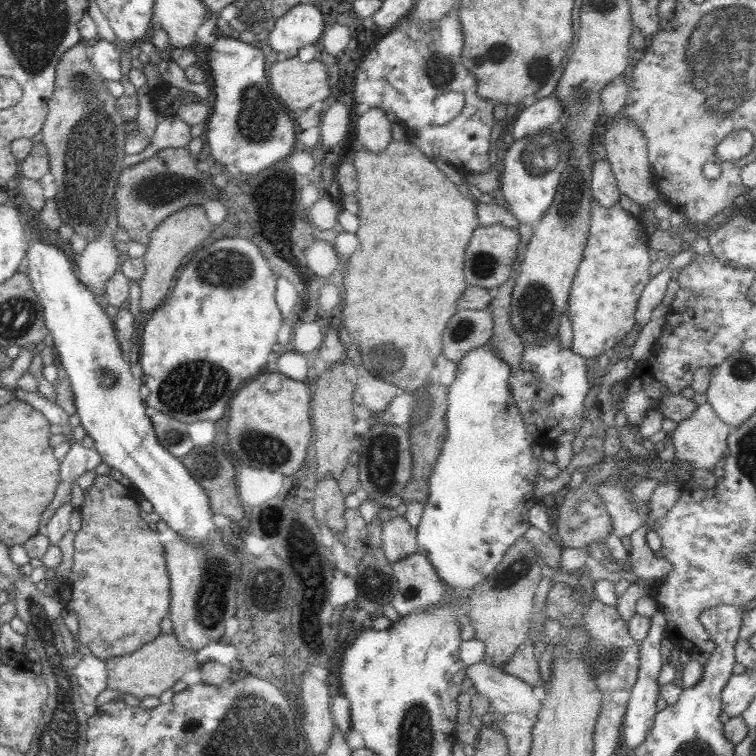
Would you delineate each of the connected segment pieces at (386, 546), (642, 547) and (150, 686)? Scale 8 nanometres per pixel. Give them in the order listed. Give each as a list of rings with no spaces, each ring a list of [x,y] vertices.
[[[394,512],[392,518],[382,523],[382,546],[389,562],[402,560],[418,550],[416,540],[417,529],[405,519]]]
[[[643,523],[629,536],[631,546],[629,558],[632,564],[631,572],[638,577],[638,581],[642,580],[654,585],[670,572],[672,564],[664,557],[654,555],[653,550],[646,545],[646,533],[649,530],[650,528]]]
[[[160,632],[154,640],[143,644],[138,650],[124,656],[105,660],[108,690],[118,690],[120,694],[132,694],[142,700],[148,696],[162,696],[162,692],[172,688],[183,674],[200,667],[195,650],[185,649],[173,633]]]

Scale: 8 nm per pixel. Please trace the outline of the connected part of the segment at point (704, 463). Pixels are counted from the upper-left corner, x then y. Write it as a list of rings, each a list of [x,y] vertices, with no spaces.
[[[708,403],[697,405],[696,410],[687,420],[677,424],[676,430],[671,434],[676,450],[676,458],[680,462],[688,462],[698,470],[714,470],[714,466],[724,458],[728,450],[727,439],[732,428],[725,424],[714,412]]]

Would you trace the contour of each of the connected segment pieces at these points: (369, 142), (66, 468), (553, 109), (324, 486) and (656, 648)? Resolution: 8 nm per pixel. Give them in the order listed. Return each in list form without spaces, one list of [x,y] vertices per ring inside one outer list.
[[[370,108],[356,122],[356,138],[370,152],[382,152],[392,139],[391,122],[380,108]]]
[[[71,440],[70,450],[63,462],[60,463],[60,481],[55,496],[52,502],[48,504],[48,508],[42,512],[42,518],[40,518],[41,531],[44,530],[48,519],[56,513],[56,509],[71,500],[70,492],[73,482],[82,473],[94,470],[95,466],[101,462],[100,453],[95,448],[85,448],[82,444]]]
[[[542,98],[518,114],[512,126],[513,138],[522,140],[530,135],[545,134],[548,128],[559,124],[562,114],[564,110],[556,98]]]
[[[324,476],[322,480],[315,484],[314,498],[314,518],[320,525],[326,524],[326,528],[331,530],[336,537],[343,533],[346,526],[344,512],[345,495],[339,488],[337,480],[330,476]]]
[[[658,612],[658,614],[654,614],[654,616],[650,617],[650,622],[650,632],[648,632],[648,636],[639,642],[640,664],[638,668],[638,678],[631,690],[631,697],[621,726],[621,738],[624,739],[623,743],[626,744],[629,750],[636,749],[638,745],[644,742],[644,739],[648,736],[648,733],[650,733],[650,729],[653,728],[654,717],[657,713],[656,700],[659,694],[658,675],[662,668],[660,642],[663,636],[665,636],[666,618],[664,618],[662,612]]]

